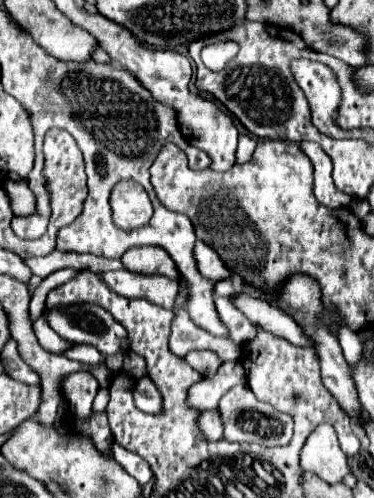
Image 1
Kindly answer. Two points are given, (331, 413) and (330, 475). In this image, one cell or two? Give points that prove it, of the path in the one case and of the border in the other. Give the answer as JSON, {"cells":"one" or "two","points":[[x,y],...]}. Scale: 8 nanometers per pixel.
{"cells":"two","points":[[301,455],[303,444],[306,444],[306,439],[310,436],[310,433],[318,425],[330,423],[336,430],[343,453],[349,458]]}

